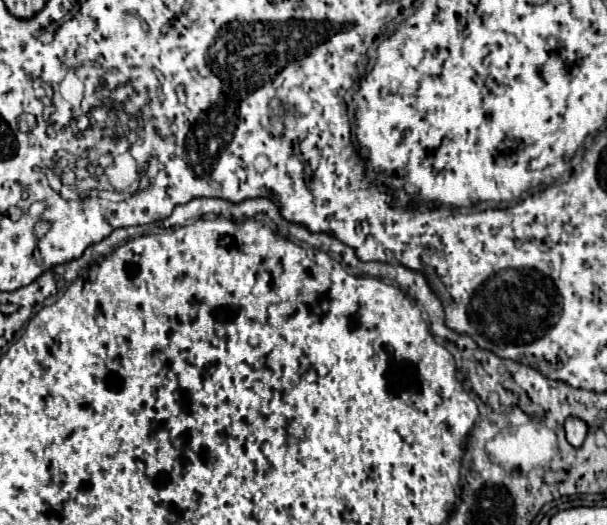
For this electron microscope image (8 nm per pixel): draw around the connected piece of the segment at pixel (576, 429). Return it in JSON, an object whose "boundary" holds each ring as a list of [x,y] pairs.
{"boundary":[[[568,418],[564,426],[566,426],[566,440],[568,440],[568,444],[574,446],[574,448],[580,448],[584,438],[586,438],[588,426],[582,420],[578,420],[578,418]]]}

